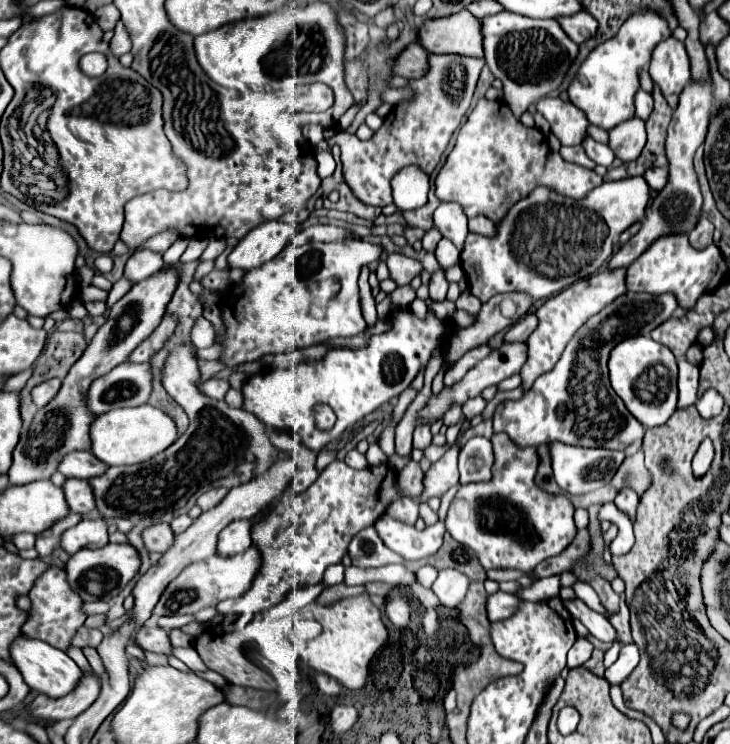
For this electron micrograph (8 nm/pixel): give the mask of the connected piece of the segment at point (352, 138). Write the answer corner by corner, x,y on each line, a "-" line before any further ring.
430,55
430,73
426,73
426,77
418,81
406,81
402,77
392,79
392,87
410,85
416,91
416,99
396,105
372,139
360,141
355,134
340,130
327,140
330,146
338,145
342,149
344,177
360,201
378,207
386,205
390,179
408,165
416,165
428,175
434,171
452,133
460,127
460,121
470,107
482,67
484,61
470,57

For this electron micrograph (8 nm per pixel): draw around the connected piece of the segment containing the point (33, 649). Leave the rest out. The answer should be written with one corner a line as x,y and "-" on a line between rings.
18,637
10,645
10,655
12,655
14,665
22,673
24,683
30,687
30,691
42,693
42,695
46,695
50,699
60,699
64,695
68,695
70,691
76,689
78,681
82,679
80,667
64,651
58,651
52,645
44,643
44,641
34,641
34,639

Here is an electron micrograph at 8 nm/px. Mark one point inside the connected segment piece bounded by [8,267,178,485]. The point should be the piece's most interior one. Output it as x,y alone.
63,426

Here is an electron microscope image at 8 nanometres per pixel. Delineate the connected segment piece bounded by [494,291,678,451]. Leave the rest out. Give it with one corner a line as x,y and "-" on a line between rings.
624,293
618,297
618,301
610,303
602,313
590,317
582,329
578,329
576,337
566,345
560,361
550,373
544,373
538,377
528,393
524,393
518,401
504,401
498,405
494,413
494,431
506,433
518,447
538,447
548,441
562,441
568,445
580,445
580,447
602,447
602,449
618,449
624,451
628,445
642,441
646,429
644,425
626,409
624,401
614,393
608,381
608,355
610,349
626,339
628,335
650,335
652,329
656,329
662,321
670,319
672,313
678,309
678,299
674,293
666,295
650,295
650,293

